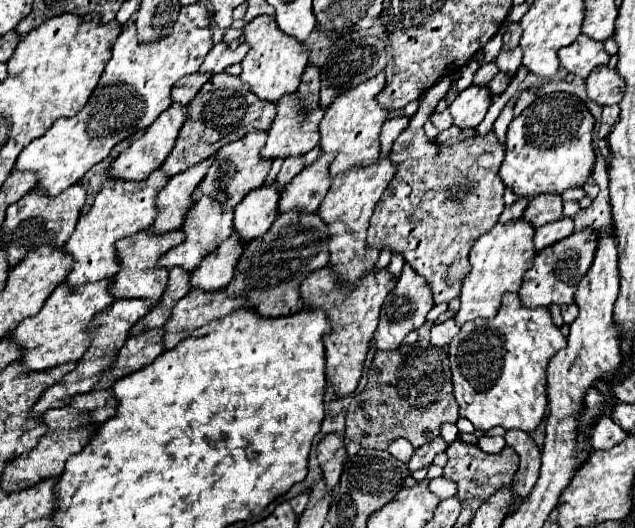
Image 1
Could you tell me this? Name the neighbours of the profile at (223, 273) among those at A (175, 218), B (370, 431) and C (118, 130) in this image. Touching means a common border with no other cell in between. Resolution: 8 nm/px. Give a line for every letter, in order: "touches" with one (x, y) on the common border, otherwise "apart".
A: apart
B: apart
C: apart

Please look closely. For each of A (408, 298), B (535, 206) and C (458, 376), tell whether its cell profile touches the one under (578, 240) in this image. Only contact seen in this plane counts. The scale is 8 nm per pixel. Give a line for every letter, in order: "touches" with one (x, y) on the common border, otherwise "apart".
A: apart
B: apart
C: touches (528, 306)

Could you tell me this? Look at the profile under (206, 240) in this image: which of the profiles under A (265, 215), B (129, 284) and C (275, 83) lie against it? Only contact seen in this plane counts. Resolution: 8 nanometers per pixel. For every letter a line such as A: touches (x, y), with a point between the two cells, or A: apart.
A: touches (232, 221)
B: touches (168, 250)
C: apart

